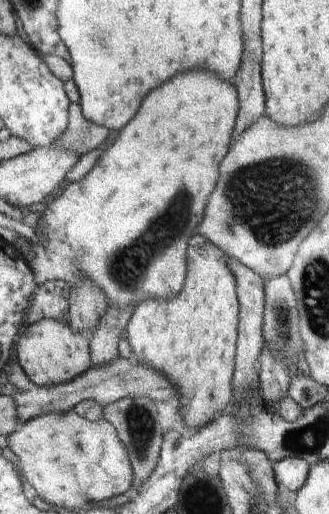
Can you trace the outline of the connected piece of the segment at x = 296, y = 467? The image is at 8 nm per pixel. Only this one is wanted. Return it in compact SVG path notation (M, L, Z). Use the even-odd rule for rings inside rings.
M284 458L272 462L271 468L279 488L290 496L304 485L309 465L300 458Z

